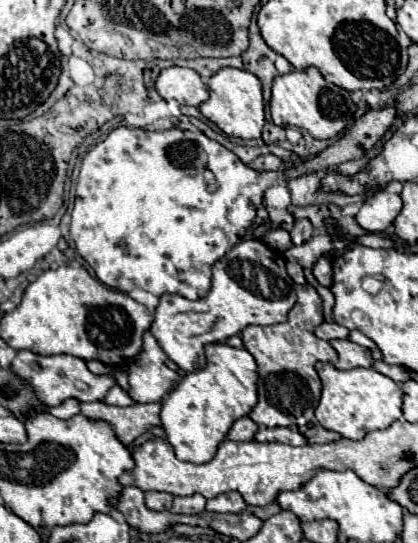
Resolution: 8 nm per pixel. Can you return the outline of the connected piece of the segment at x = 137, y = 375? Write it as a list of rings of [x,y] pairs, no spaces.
[[[146,332],[142,352],[132,360],[128,378],[128,396],[138,404],[162,402],[162,398],[174,390],[180,376],[166,366],[168,356],[156,342],[156,338]]]

